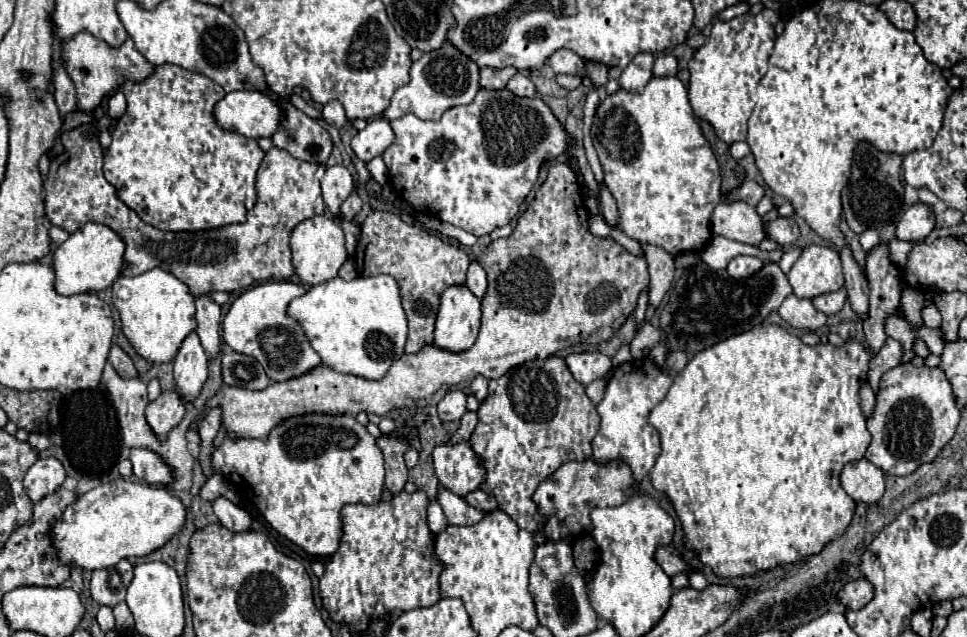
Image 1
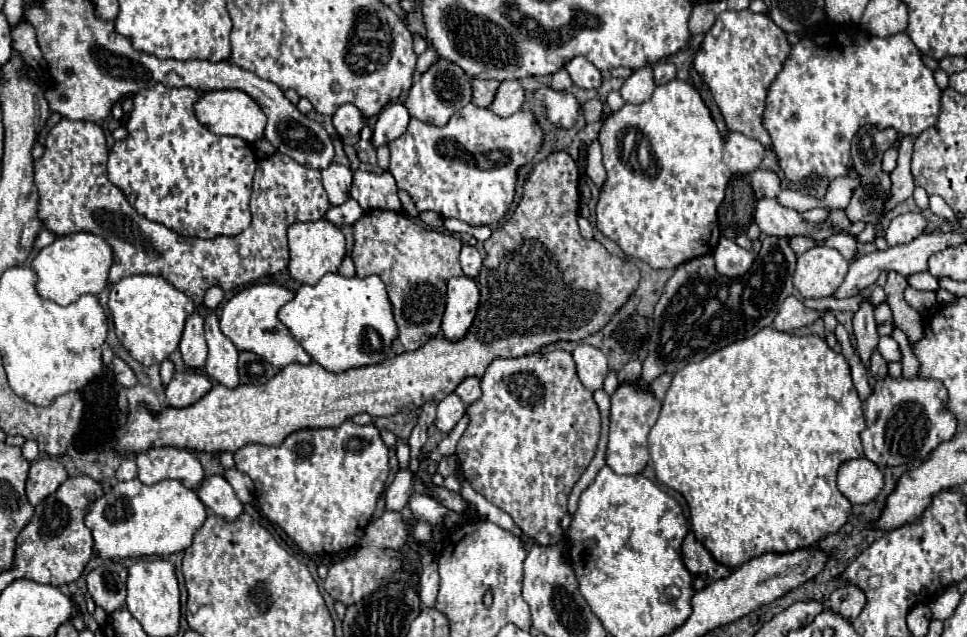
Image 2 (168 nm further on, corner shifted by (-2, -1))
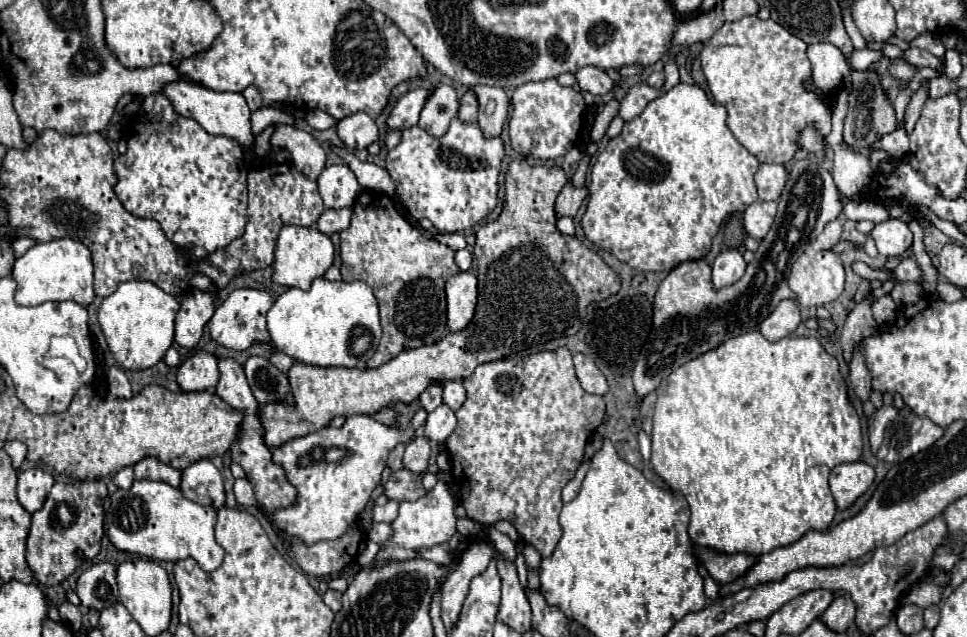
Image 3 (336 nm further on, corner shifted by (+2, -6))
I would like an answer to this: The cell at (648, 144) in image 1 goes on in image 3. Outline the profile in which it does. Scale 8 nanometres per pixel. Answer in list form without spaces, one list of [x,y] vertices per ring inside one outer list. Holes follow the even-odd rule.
[[[679,82],[649,102],[635,120],[625,122],[623,132],[609,140],[591,170],[589,204],[581,220],[585,236],[631,268],[645,272],[671,272],[679,262],[705,258],[721,222],[757,200],[753,176],[761,164],[737,142],[725,118],[725,108],[711,102],[699,86]]]

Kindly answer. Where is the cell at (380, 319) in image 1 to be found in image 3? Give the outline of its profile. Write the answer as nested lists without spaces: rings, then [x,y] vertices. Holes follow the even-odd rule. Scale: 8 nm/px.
[[[317,278],[311,288],[299,290],[289,288],[283,292],[273,308],[267,312],[267,330],[271,342],[277,350],[289,354],[291,358],[313,364],[313,366],[345,366],[345,368],[365,368],[367,360],[375,354],[381,340],[381,322],[379,322],[379,306],[373,290],[365,282],[331,282],[327,278]]]

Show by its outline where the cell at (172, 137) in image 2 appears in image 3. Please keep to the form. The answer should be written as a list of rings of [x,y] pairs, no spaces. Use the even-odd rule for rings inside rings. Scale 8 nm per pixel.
[[[163,92],[141,104],[137,136],[129,138],[125,154],[115,158],[115,194],[137,218],[157,220],[165,236],[183,252],[207,258],[217,248],[239,238],[247,224],[247,168],[237,140],[207,134],[197,122],[173,110]]]

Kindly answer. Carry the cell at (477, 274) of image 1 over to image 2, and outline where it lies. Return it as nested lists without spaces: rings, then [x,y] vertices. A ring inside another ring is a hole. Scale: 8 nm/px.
[[[463,245],[461,247],[461,267],[463,267],[463,273],[467,277],[477,277],[479,275],[479,269],[481,269],[481,255],[479,251],[473,247],[473,245]]]

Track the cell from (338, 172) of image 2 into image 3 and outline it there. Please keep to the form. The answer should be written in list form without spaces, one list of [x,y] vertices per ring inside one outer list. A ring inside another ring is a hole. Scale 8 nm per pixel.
[[[335,164],[327,166],[319,178],[319,192],[327,208],[345,208],[353,206],[357,200],[357,194],[361,190],[355,174],[347,164]]]

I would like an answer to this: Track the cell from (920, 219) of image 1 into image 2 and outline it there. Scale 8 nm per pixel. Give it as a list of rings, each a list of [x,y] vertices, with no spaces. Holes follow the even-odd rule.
[[[903,213],[889,223],[885,231],[885,241],[889,247],[903,245],[919,237],[923,231],[925,231],[925,217],[921,213]]]

